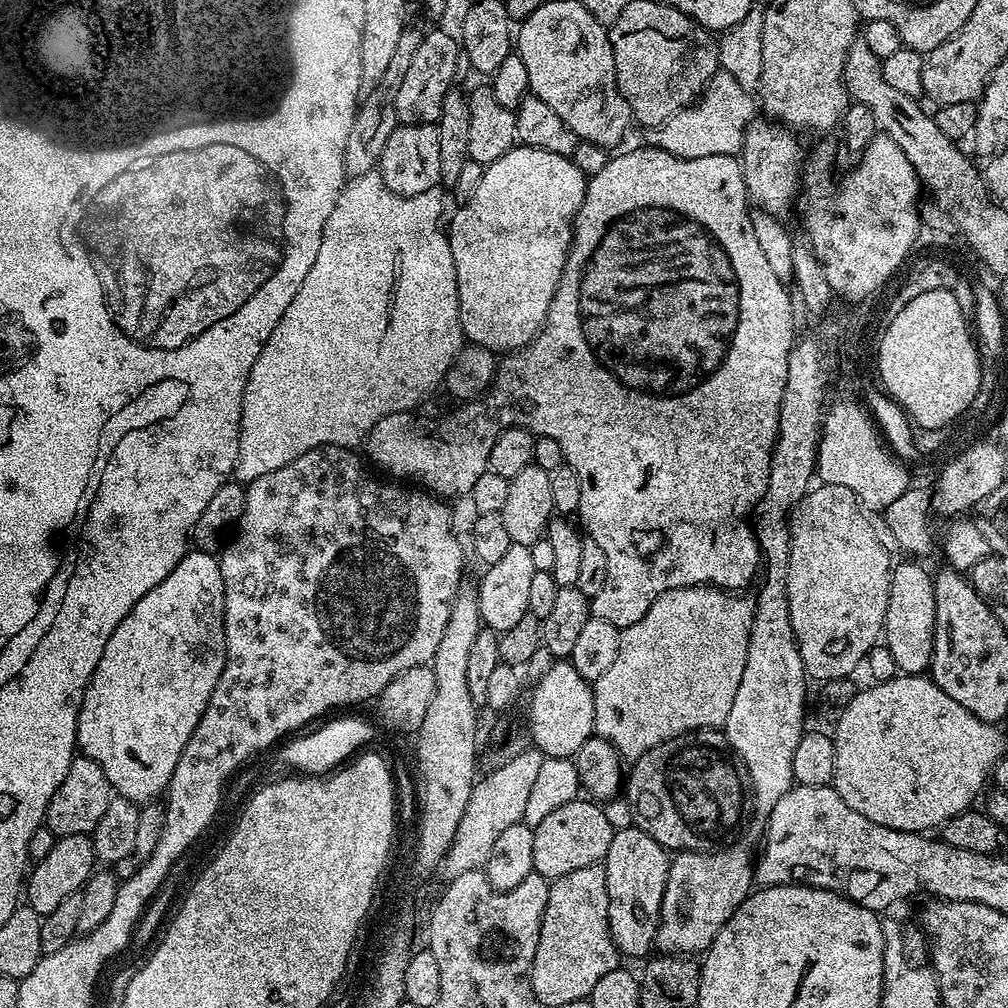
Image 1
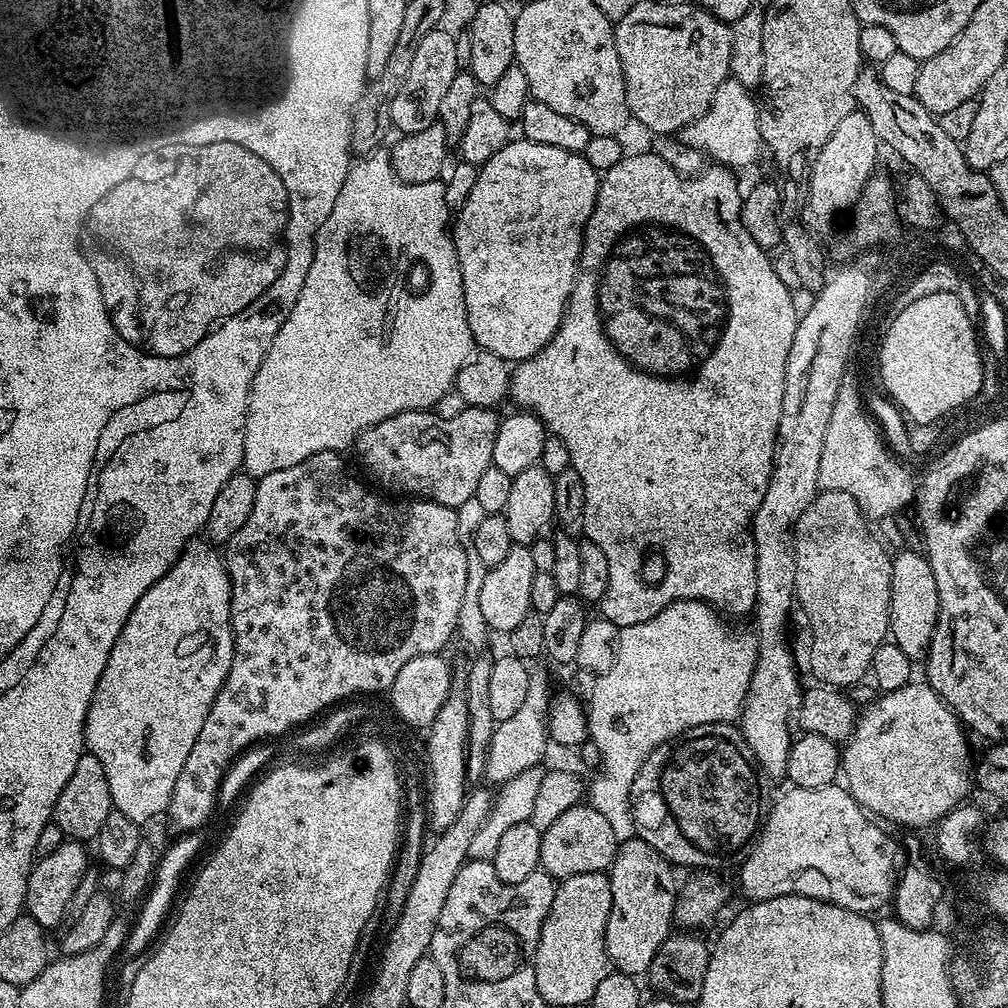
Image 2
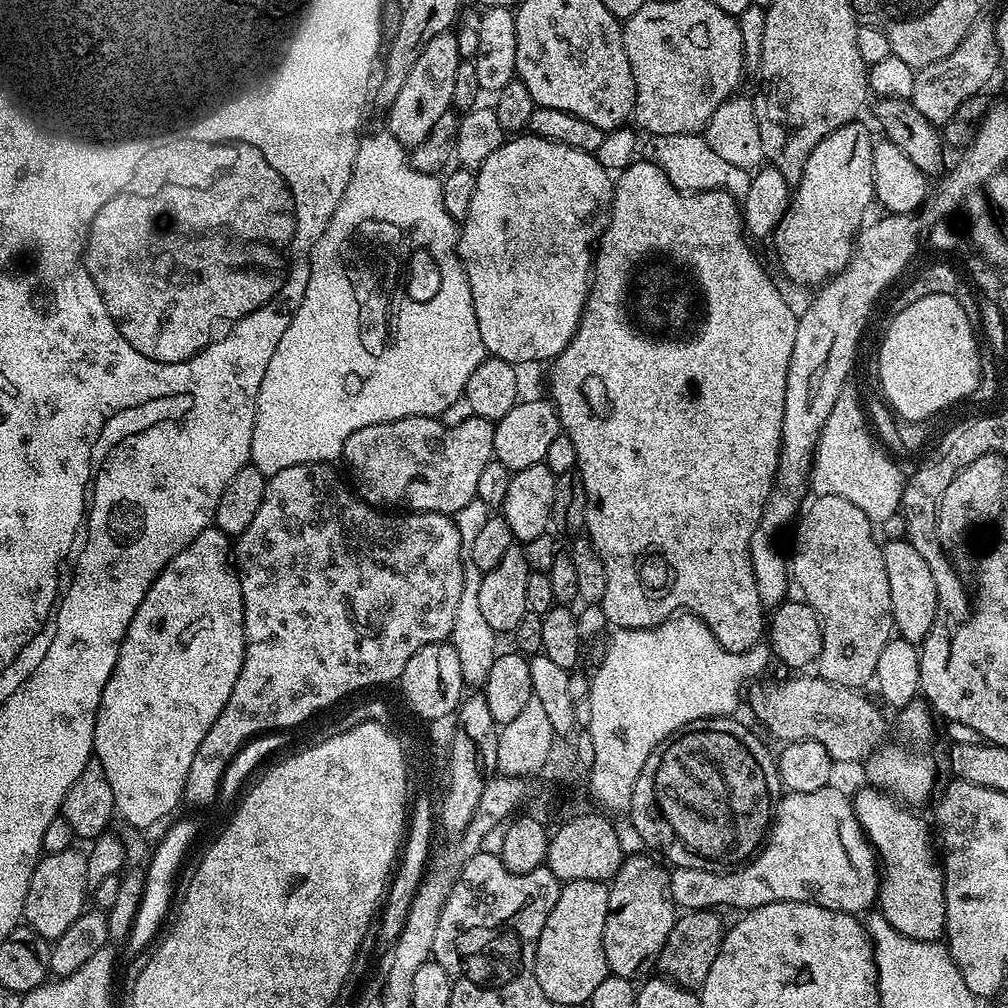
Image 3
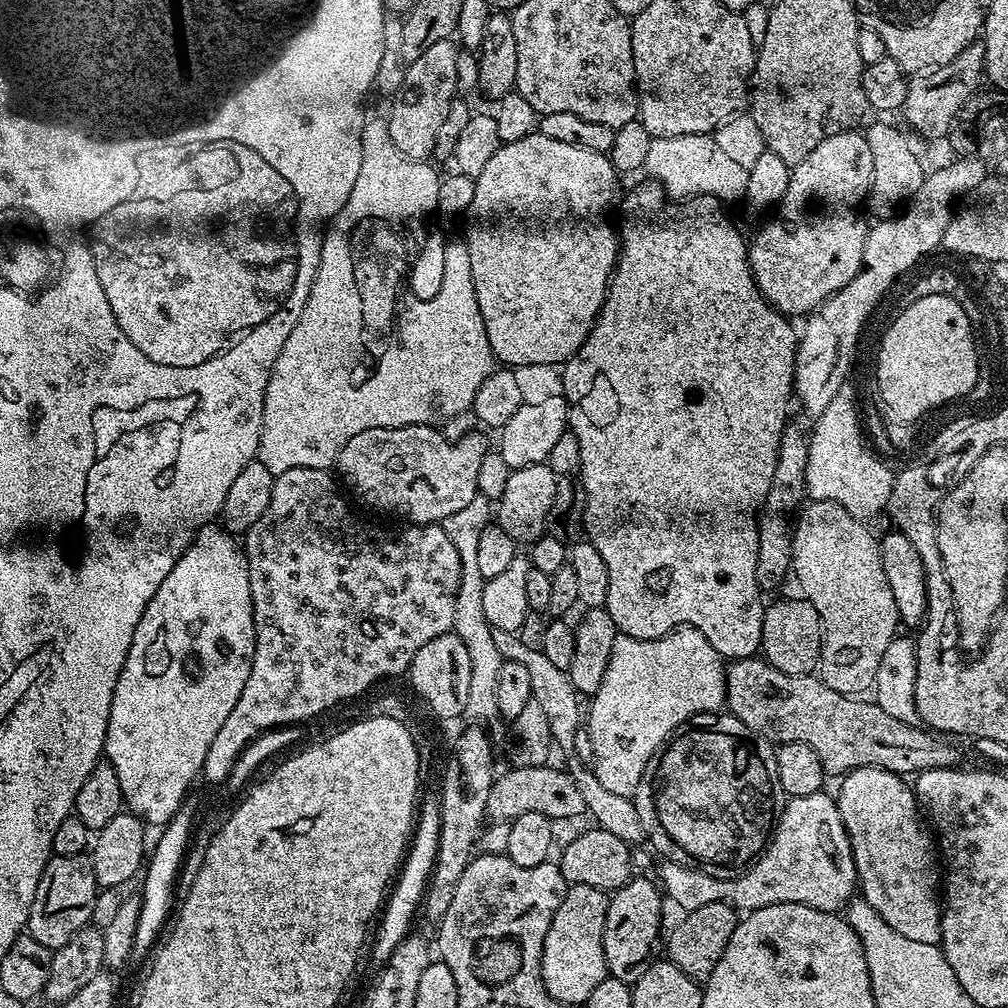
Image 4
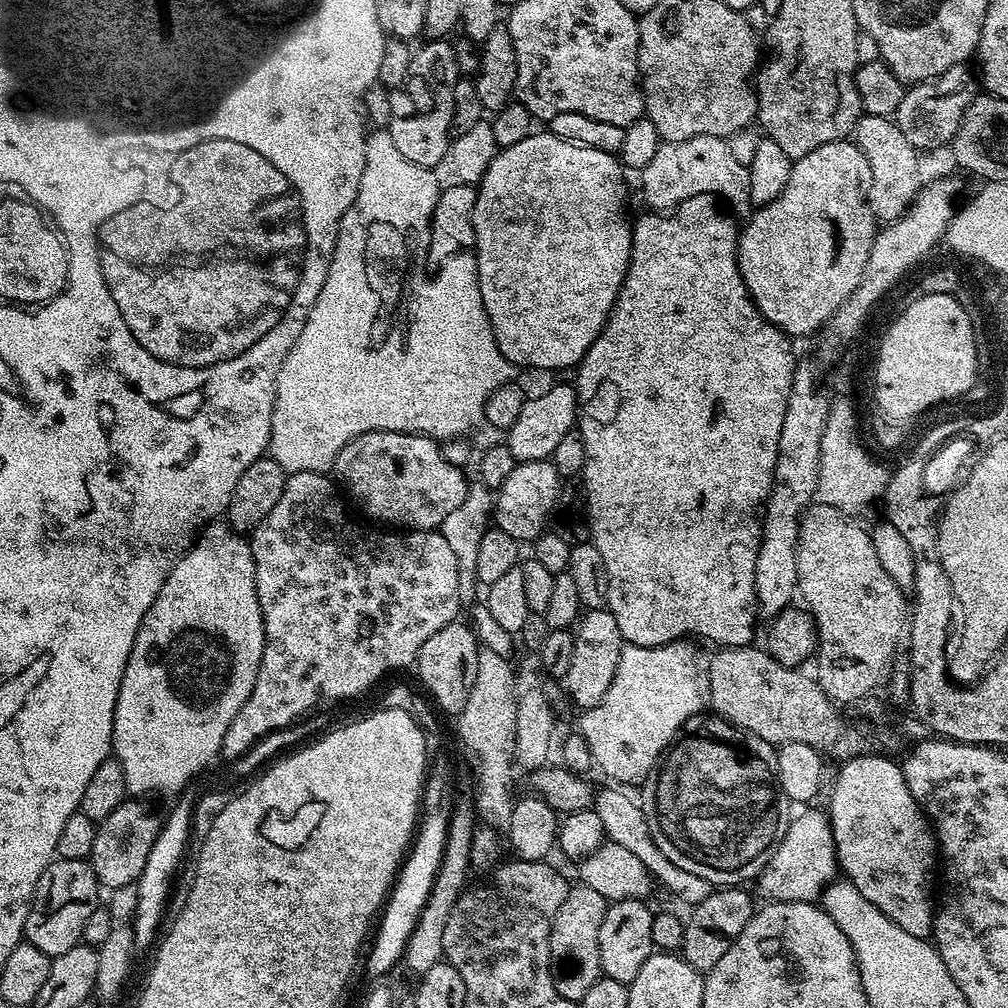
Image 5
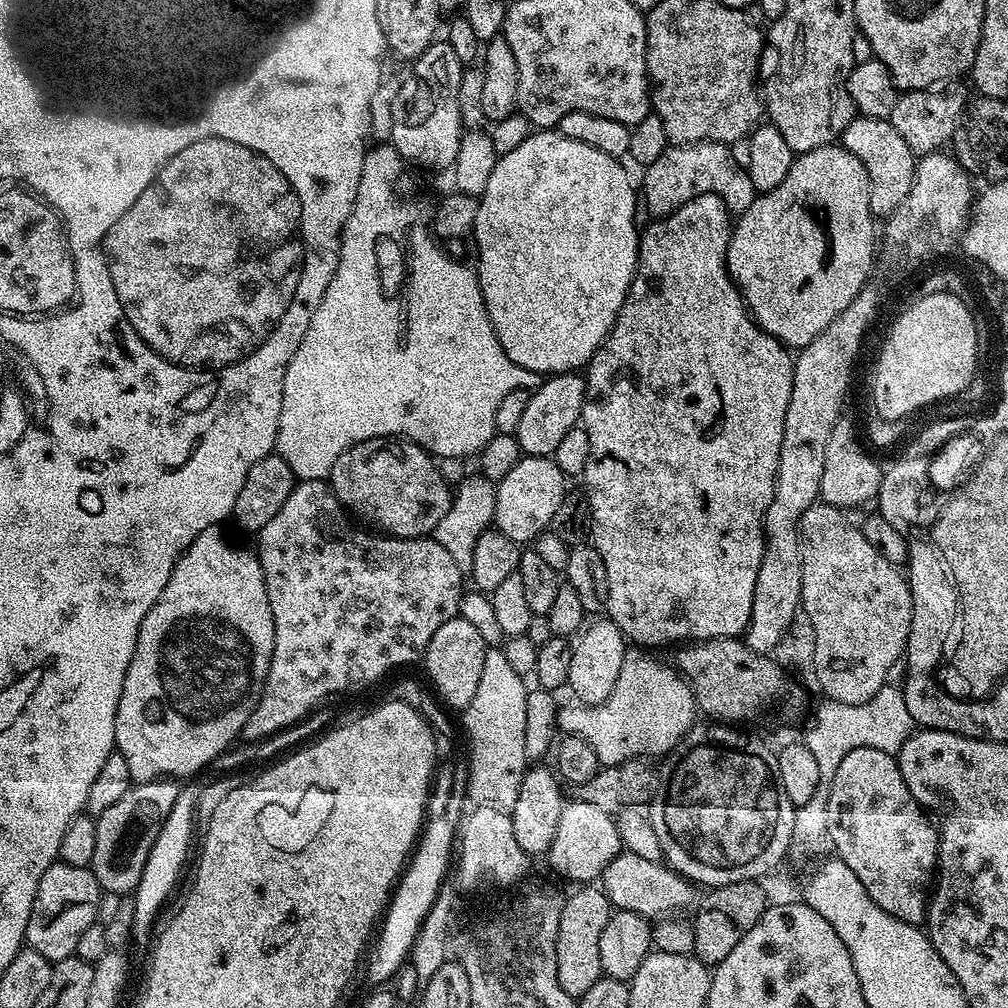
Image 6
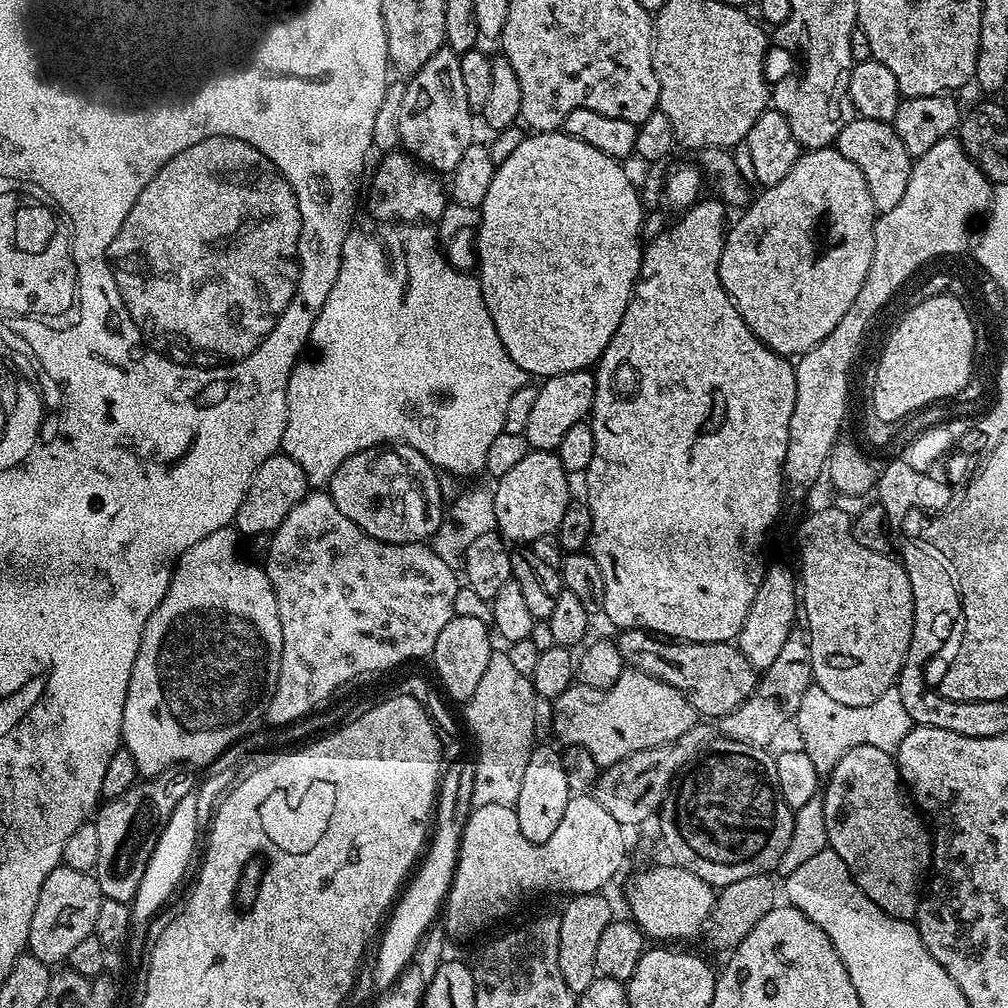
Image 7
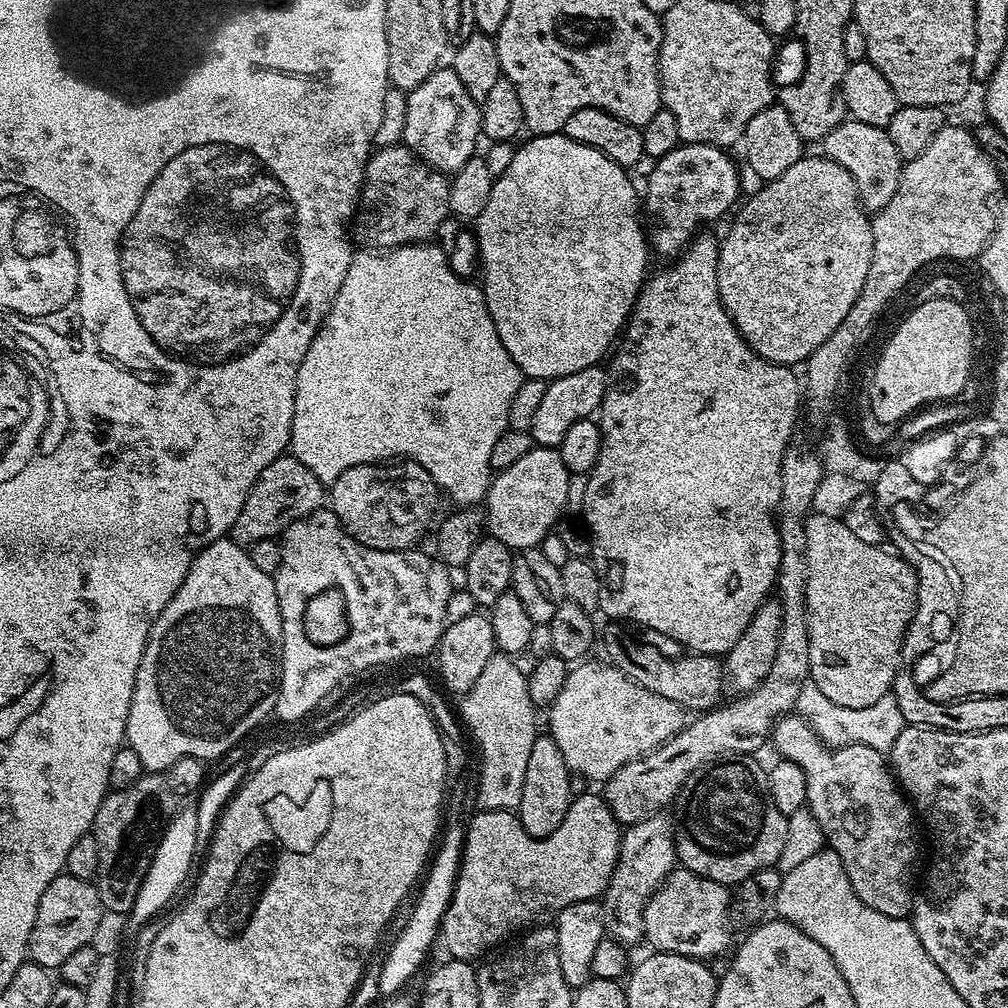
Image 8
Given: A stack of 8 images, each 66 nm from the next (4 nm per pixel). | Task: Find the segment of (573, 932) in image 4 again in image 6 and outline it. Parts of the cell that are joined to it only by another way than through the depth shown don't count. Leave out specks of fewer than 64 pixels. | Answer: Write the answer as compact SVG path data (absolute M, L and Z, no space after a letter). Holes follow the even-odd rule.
M580 886L577 888L580 889L573 896L569 895L562 906L562 918L558 922L556 961L558 962L558 986L562 986L566 994L579 998L601 978L598 938L602 930L606 930L606 922L611 918L614 909L603 887Z

